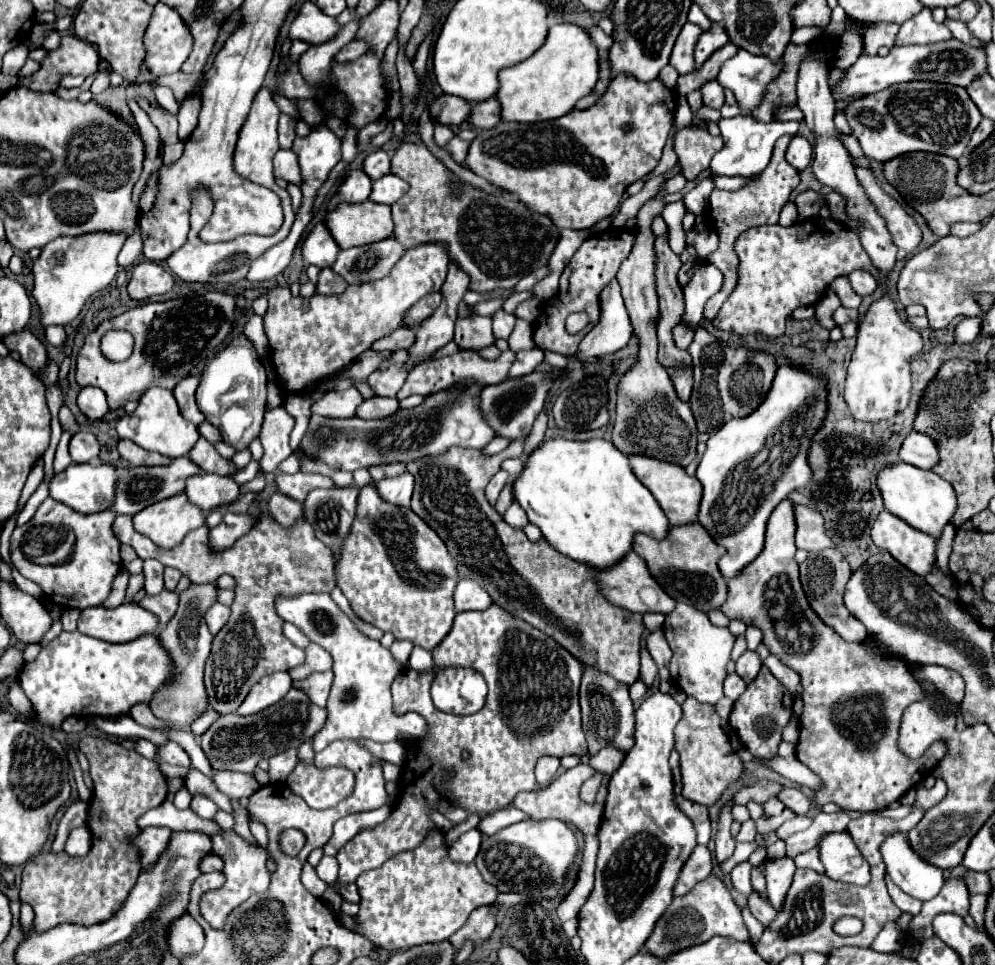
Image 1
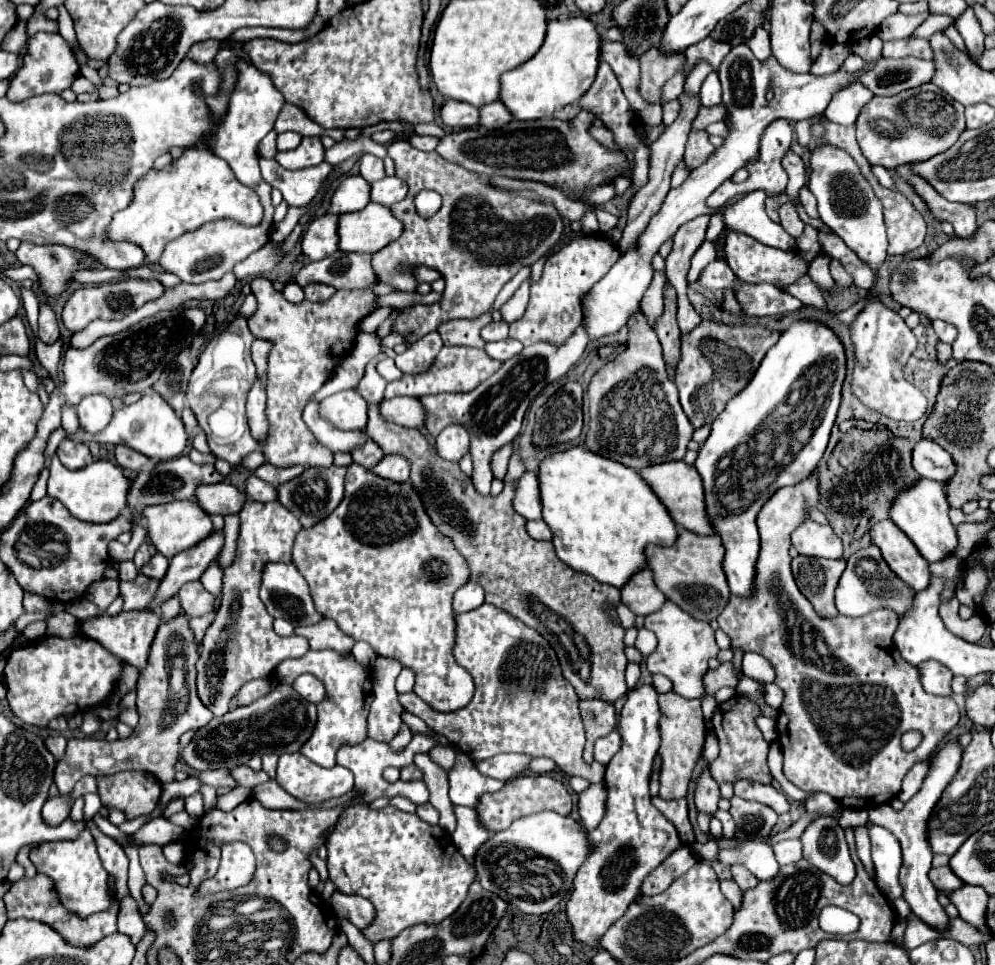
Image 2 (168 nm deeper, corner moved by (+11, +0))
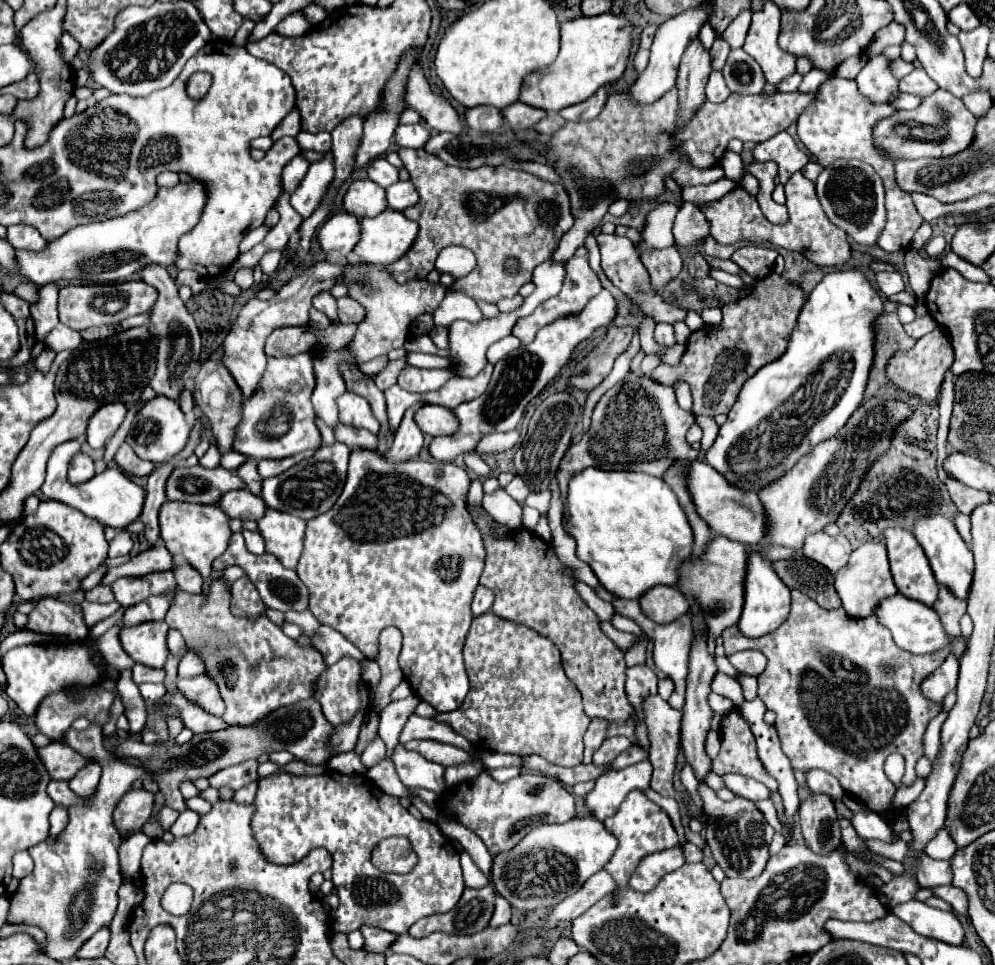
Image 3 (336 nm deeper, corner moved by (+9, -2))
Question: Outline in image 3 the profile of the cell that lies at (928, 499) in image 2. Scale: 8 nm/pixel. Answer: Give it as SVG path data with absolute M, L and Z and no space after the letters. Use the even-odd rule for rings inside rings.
M931 515L931 517L923 517L915 523L913 527L913 535L917 537L917 541L921 543L921 547L925 549L931 569L935 573L935 579L941 587L949 589L955 597L959 599L967 599L971 583L973 583L973 553L971 549L965 545L965 541L961 539L961 535L957 533L955 525L951 519L939 517L939 515Z

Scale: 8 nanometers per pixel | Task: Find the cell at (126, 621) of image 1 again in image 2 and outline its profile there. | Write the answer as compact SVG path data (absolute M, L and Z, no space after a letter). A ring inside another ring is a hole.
M121 611L119 615L97 615L81 621L81 633L89 639L95 639L101 647L117 655L121 661L141 669L149 655L149 645L157 633L161 619L153 611Z

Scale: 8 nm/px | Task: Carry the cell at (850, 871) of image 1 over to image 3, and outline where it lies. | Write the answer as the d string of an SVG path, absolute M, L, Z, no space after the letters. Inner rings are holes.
M811 791L809 797L799 803L799 825L809 849L815 853L831 853L841 843L833 799L825 793Z

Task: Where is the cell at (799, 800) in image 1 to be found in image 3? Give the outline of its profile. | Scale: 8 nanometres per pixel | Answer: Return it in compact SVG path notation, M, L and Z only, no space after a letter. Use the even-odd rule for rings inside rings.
M725 773L721 779L723 779L727 789L731 789L735 795L745 797L749 801L761 801L761 799L767 799L771 795L771 791L763 783L749 779L749 777L743 777L743 775Z

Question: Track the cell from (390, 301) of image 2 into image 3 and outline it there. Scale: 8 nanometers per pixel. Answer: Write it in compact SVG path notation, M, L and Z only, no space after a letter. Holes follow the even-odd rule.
M339 297L337 309L339 309L341 323L361 323L363 321L363 307L349 297Z

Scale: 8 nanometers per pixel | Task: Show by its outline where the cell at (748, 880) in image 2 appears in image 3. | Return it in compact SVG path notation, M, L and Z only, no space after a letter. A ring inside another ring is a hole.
M705 783L699 785L697 791L703 801L703 813L709 815L705 833L707 833L707 845L717 865L725 871L727 877L745 877L745 879L759 877L759 873L763 873L767 865L769 845L775 833L773 827L763 819L763 813L755 807L753 801L743 797L735 797L729 803L721 801L717 793Z

